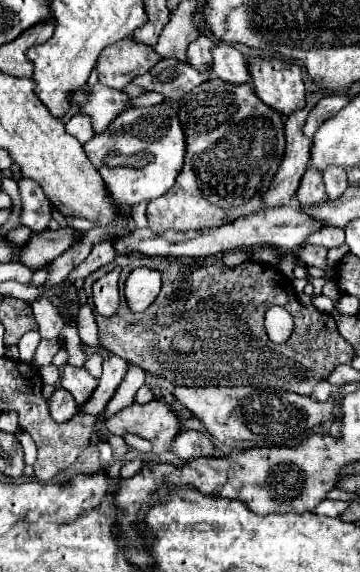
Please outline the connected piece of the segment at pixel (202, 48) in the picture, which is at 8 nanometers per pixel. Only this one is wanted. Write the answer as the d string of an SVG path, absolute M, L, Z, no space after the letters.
M201 34L195 42L191 42L187 50L187 60L197 70L207 70L211 66L211 46L215 46L215 42L209 40L205 34Z

